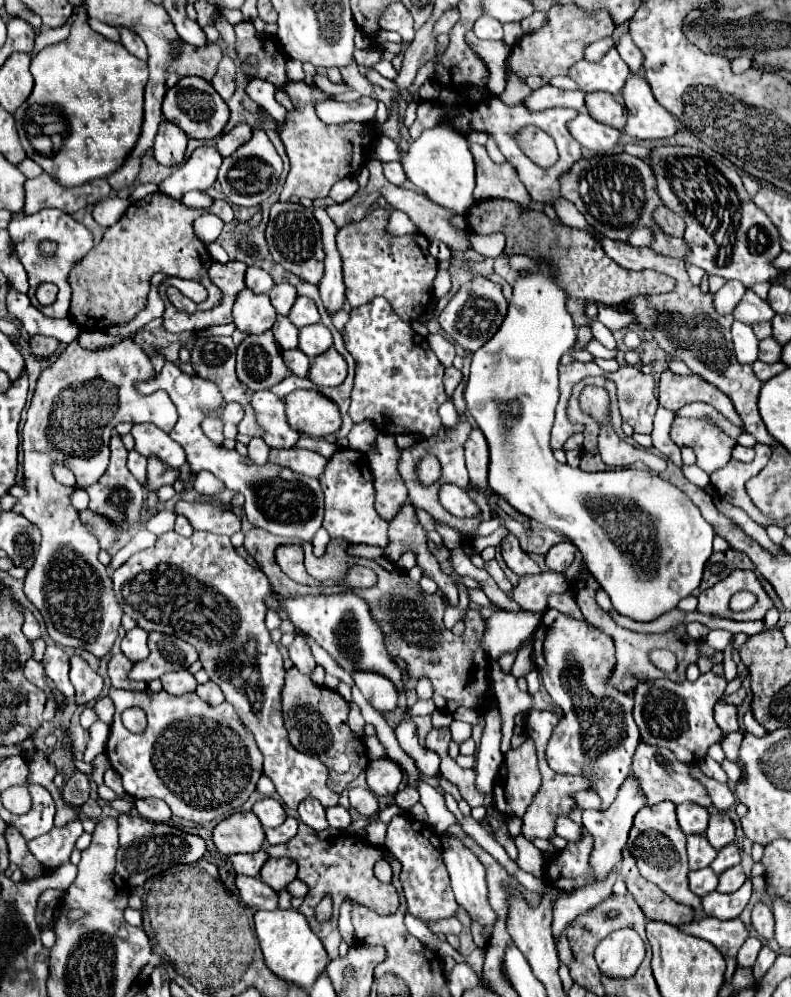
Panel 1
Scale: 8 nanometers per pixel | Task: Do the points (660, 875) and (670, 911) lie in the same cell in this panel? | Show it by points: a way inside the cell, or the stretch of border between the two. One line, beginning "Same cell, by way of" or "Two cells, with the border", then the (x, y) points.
Two cells, with the border (626, 850), (633, 856), (641, 875), (648, 882), (654, 883), (663, 893), (671, 897), (673, 901), (692, 907), (698, 915)

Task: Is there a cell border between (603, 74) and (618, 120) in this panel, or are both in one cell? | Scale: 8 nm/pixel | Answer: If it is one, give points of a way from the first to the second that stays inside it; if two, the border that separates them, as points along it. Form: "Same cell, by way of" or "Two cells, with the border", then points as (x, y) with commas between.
Two cells, with the border (585, 94), (592, 93), (595, 91), (604, 91), (607, 93), (612, 93), (613, 95), (621, 94)

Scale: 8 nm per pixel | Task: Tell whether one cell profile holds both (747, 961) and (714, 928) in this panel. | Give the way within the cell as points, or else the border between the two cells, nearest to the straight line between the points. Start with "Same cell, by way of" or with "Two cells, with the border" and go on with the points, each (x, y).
Two cells, with the border (738, 965), (737, 955), (739, 949), (741, 949), (742, 945), (745, 943), (745, 941), (747, 941), (747, 939), (750, 939), (750, 936), (752, 934)

